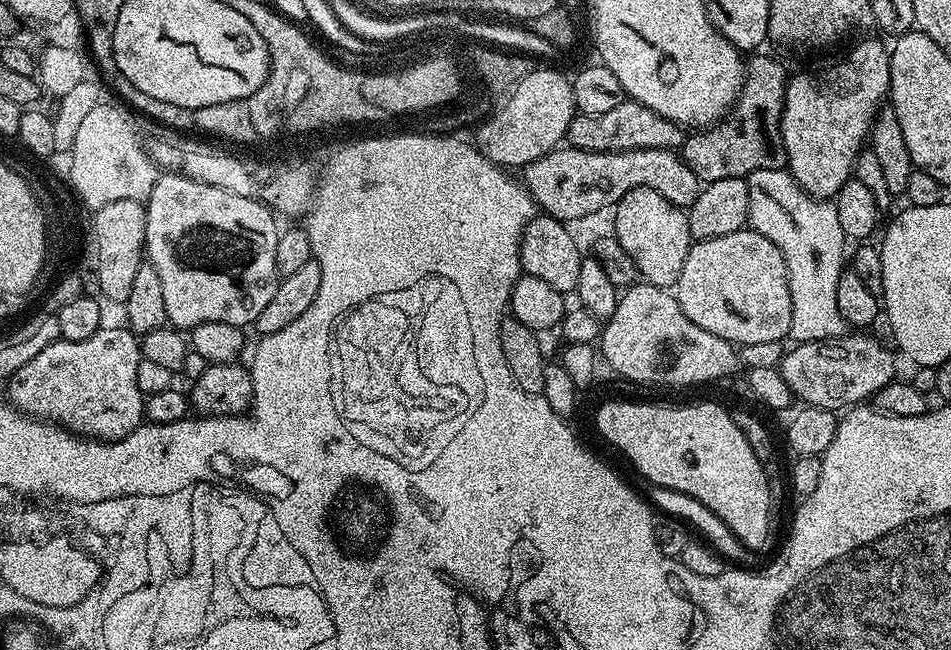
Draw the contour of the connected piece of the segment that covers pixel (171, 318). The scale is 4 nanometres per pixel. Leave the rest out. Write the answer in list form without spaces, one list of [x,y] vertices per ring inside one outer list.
[[[164,174],[159,177],[153,192],[144,204],[146,210],[146,238],[144,246],[146,249],[146,260],[158,270],[158,278],[162,281],[162,299],[166,302],[167,323],[171,327],[181,330],[191,330],[202,322],[230,322],[241,326],[255,325],[258,314],[274,298],[274,290],[278,283],[278,273],[274,262],[274,253],[278,250],[278,238],[281,229],[276,228],[277,217],[263,200],[242,194],[230,194],[230,190],[218,190],[218,186],[206,186],[202,182],[194,182],[185,176],[175,174]]]

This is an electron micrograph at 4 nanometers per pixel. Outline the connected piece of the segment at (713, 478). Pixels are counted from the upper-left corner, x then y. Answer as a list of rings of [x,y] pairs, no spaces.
[[[608,400],[596,412],[596,428],[649,480],[649,485],[669,488],[702,502],[702,506],[718,514],[718,518],[722,518],[722,522],[726,522],[726,526],[734,530],[734,534],[747,546],[749,553],[756,554],[767,546],[768,539],[772,536],[772,488],[768,485],[767,474],[764,473],[765,465],[754,454],[754,450],[750,450],[750,442],[746,442],[746,434],[738,430],[731,411],[727,407],[724,409],[720,404],[639,404],[636,400]]]

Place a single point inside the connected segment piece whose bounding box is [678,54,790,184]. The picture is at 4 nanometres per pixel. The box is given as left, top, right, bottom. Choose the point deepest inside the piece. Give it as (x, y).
(747, 139)

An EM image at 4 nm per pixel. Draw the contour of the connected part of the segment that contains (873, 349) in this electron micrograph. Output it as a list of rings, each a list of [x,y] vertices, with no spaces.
[[[845,334],[830,336],[826,340],[801,340],[785,351],[778,369],[793,397],[797,401],[800,399],[801,405],[848,410],[871,401],[882,390],[882,386],[897,379],[897,353],[872,336],[854,335],[858,336]]]

